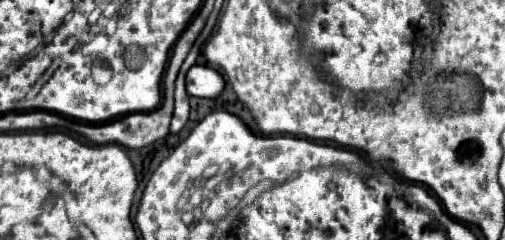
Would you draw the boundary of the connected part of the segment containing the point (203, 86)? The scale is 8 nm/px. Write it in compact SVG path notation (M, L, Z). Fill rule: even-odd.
M192 66L186 76L186 90L190 96L216 98L224 90L224 78L210 66Z

